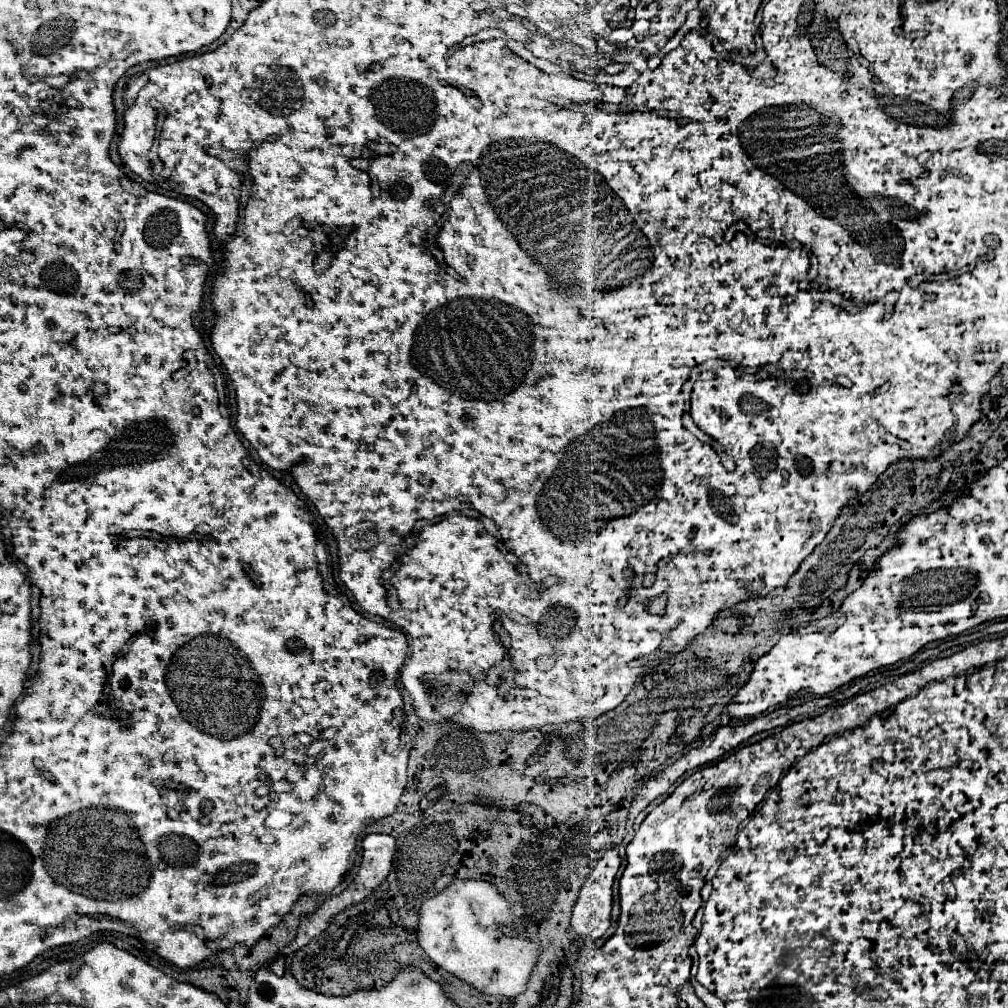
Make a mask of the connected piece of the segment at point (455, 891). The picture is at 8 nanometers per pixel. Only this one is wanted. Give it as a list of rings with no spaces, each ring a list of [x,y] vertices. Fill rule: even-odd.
[[[456,879],[442,893],[422,903],[420,923],[418,923],[418,941],[426,955],[448,973],[464,979],[472,987],[488,995],[504,995],[516,997],[526,989],[526,981],[530,979],[530,971],[536,965],[536,957],[540,949],[526,939],[518,939],[514,932],[514,917],[510,913],[510,905],[498,893],[498,889],[488,881],[474,879]]]

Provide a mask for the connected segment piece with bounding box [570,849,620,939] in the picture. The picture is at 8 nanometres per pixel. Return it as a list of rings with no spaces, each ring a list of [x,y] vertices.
[[[610,849],[580,887],[580,895],[570,921],[572,929],[578,935],[584,935],[588,939],[600,939],[608,931],[612,911],[612,883],[618,869],[618,851]]]

